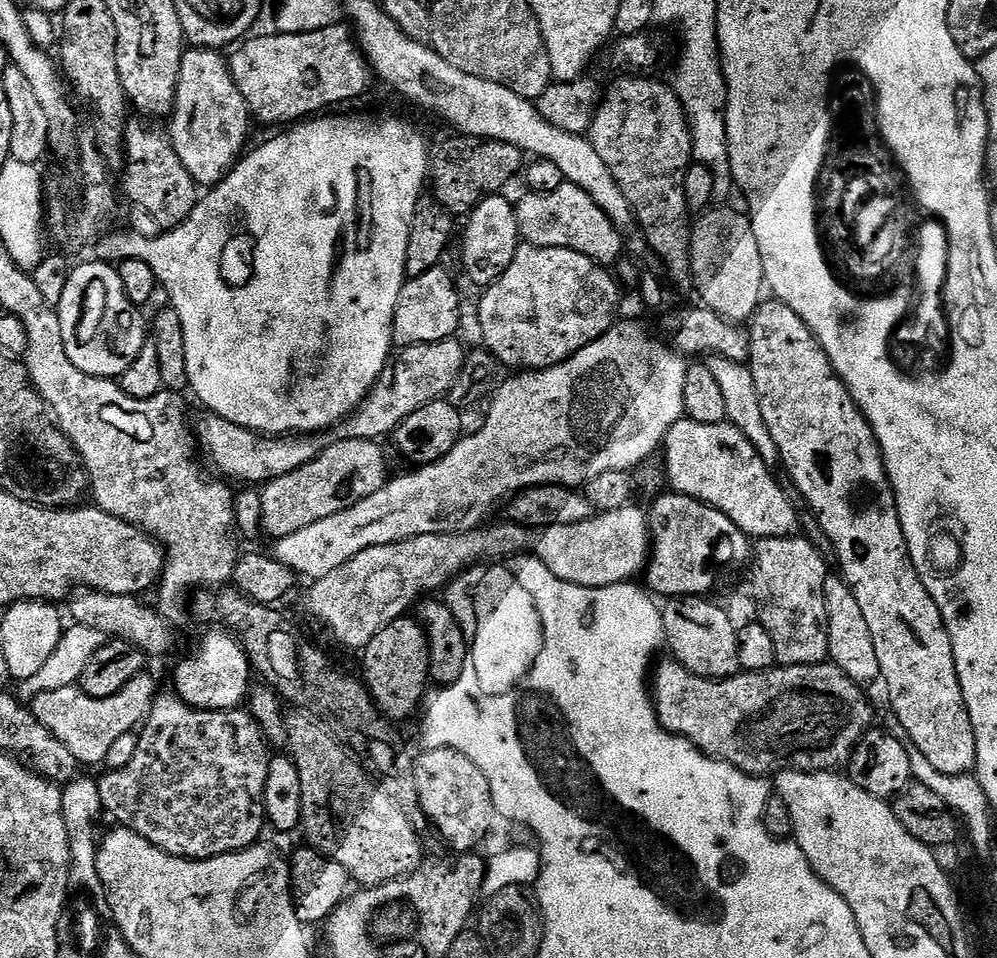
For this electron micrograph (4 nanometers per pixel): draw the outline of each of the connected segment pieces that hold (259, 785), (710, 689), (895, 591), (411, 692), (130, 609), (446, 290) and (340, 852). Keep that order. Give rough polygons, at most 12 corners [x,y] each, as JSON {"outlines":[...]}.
{"outlines":[[[161,691],[103,811],[184,860],[253,847],[269,741]],[[657,663],[660,725],[749,777],[835,772],[872,723],[836,664]],[[790,306],[751,318],[782,468],[832,539],[891,715],[934,770],[976,739],[884,455]],[[390,622],[362,649],[362,679],[383,715],[426,696],[428,635]],[[77,587],[75,623],[129,640],[149,657],[174,629],[143,599]],[[437,266],[405,279],[394,306],[397,349],[451,340],[456,280]],[[287,713],[309,845],[373,888],[421,833],[321,721]]]}

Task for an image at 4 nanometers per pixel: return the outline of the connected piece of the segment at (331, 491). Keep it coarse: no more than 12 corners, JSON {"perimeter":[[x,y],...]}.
{"perimeter":[[340,440],[263,485],[263,531],[295,534],[378,494],[384,446]]}

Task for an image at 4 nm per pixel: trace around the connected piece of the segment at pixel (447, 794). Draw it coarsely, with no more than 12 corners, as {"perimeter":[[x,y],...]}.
{"perimeter":[[424,748],[414,782],[429,825],[468,854],[498,813],[486,774]]}

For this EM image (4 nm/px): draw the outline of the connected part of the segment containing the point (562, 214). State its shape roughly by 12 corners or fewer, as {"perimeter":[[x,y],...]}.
{"perimeter":[[565,182],[514,204],[523,243],[605,266],[626,248],[612,219]]}

